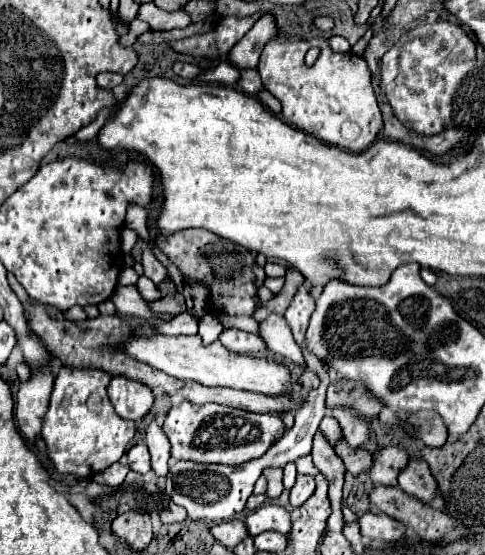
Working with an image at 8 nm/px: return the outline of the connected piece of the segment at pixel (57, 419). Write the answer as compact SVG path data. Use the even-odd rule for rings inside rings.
M62 367L58 371L42 423L42 439L58 473L86 481L120 461L126 453L126 445L132 441L136 425L134 421L118 417L114 407L110 407L106 393L110 379L112 377L106 375L106 371L96 371L94 367Z

